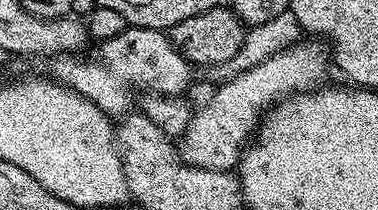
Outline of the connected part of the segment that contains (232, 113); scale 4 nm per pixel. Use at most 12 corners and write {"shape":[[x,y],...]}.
{"shape":[[303,38],[223,83],[194,111],[182,161],[234,169],[262,116],[331,66]]}

